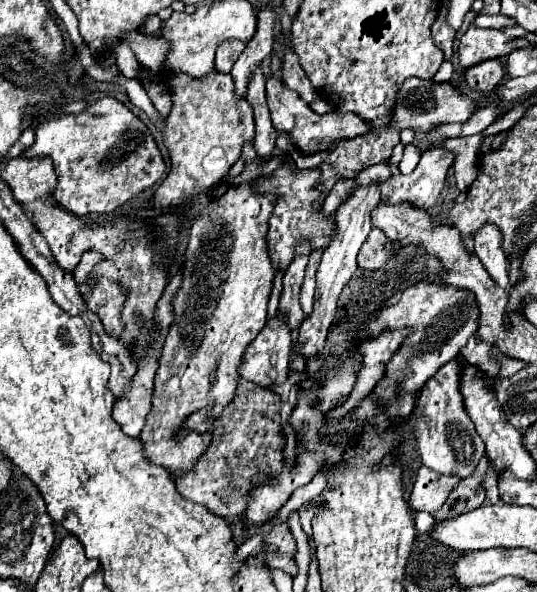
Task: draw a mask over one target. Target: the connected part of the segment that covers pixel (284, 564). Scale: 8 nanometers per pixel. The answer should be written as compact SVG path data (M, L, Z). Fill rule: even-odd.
M279 524L279 530L271 530L265 536L267 544L277 546L277 554L269 556L267 564L270 568L285 570L287 574L295 576L297 574L297 564L295 564L295 540L289 532L287 524Z

